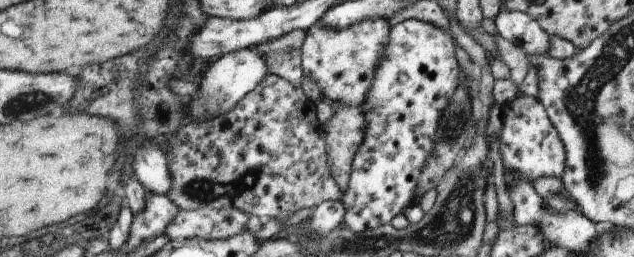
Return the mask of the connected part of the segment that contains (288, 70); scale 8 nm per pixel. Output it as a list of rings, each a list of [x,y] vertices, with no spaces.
[[[300,30],[289,31],[282,37],[253,47],[264,57],[268,73],[285,79],[293,88],[300,88],[300,48],[304,35]]]

